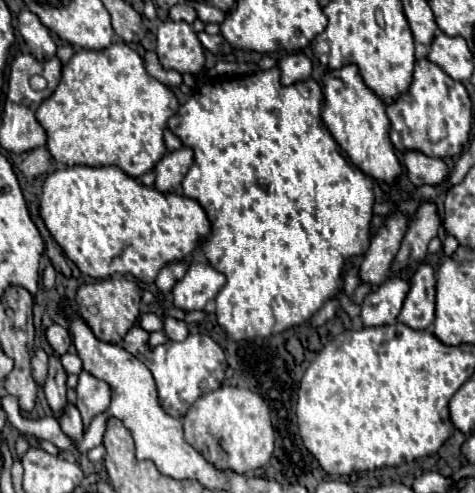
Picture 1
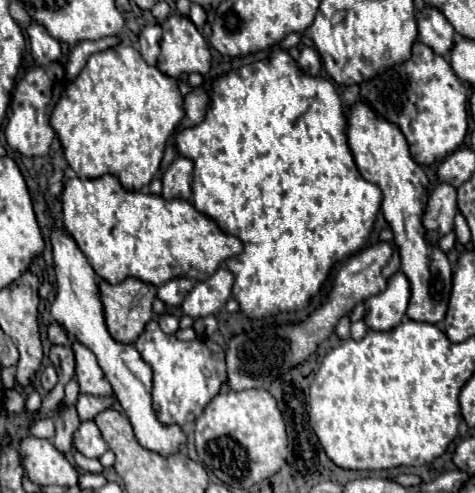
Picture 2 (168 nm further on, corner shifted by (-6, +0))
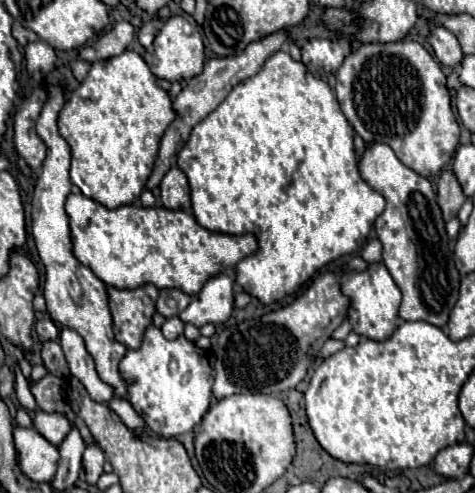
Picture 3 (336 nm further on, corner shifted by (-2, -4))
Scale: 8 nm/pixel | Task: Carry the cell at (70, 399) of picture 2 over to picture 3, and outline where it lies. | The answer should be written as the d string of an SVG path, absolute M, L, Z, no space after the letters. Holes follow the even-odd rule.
M39 410L35 414L35 428L53 444L53 446L61 446L61 442L67 438L69 430L71 430L71 424L69 420L55 412L55 414L47 414L43 410Z

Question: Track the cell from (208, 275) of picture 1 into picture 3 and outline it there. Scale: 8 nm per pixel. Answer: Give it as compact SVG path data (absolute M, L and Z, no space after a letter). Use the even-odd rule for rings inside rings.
M227 274L213 276L199 294L195 294L189 306L179 314L185 324L201 328L203 324L223 324L233 312L233 280Z

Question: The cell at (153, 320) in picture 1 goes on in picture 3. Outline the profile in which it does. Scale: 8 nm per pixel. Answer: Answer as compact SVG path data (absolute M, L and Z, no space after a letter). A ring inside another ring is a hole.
M173 316L173 318L167 318L165 320L165 324L163 324L163 336L167 338L167 340L173 340L173 338L177 338L177 336L181 336L183 334L183 322L177 318L177 316Z

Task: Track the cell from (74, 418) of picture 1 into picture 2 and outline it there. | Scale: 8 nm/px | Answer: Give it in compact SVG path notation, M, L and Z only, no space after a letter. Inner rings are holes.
M93 420L81 422L81 426L73 434L73 446L87 458L99 458L109 448Z

